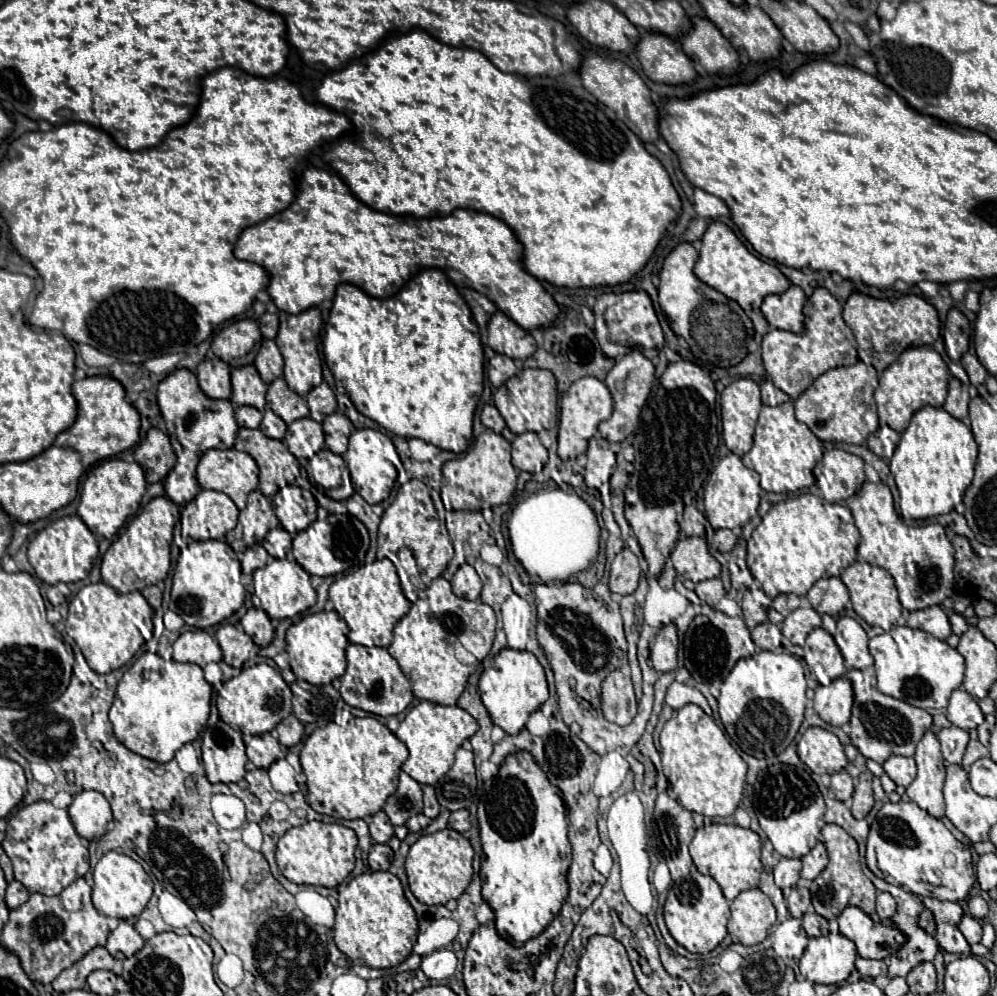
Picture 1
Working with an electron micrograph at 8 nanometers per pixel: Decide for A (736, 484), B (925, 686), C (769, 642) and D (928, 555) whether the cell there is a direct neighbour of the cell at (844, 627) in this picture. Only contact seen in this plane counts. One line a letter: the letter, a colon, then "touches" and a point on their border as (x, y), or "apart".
A: apart
B: touches (869, 652)
C: apart
D: apart

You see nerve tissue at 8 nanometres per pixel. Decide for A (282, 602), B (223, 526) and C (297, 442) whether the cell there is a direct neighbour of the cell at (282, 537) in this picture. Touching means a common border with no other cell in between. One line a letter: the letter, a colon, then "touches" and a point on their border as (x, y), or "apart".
A: touches (279, 558)
B: apart
C: apart

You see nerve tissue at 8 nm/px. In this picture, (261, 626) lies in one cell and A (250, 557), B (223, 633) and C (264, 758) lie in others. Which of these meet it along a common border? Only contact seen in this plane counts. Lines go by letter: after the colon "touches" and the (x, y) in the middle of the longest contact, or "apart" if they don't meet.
A: apart
B: touches (248, 635)
C: apart

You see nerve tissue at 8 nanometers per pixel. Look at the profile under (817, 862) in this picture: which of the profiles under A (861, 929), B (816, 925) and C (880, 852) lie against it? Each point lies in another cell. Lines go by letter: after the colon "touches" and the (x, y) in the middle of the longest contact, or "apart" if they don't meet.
A: apart
B: apart
C: apart

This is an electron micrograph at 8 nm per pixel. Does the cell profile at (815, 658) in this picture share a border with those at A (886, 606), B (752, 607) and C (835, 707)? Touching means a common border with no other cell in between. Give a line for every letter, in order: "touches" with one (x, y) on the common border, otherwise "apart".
A: apart
B: apart
C: touches (832, 680)

